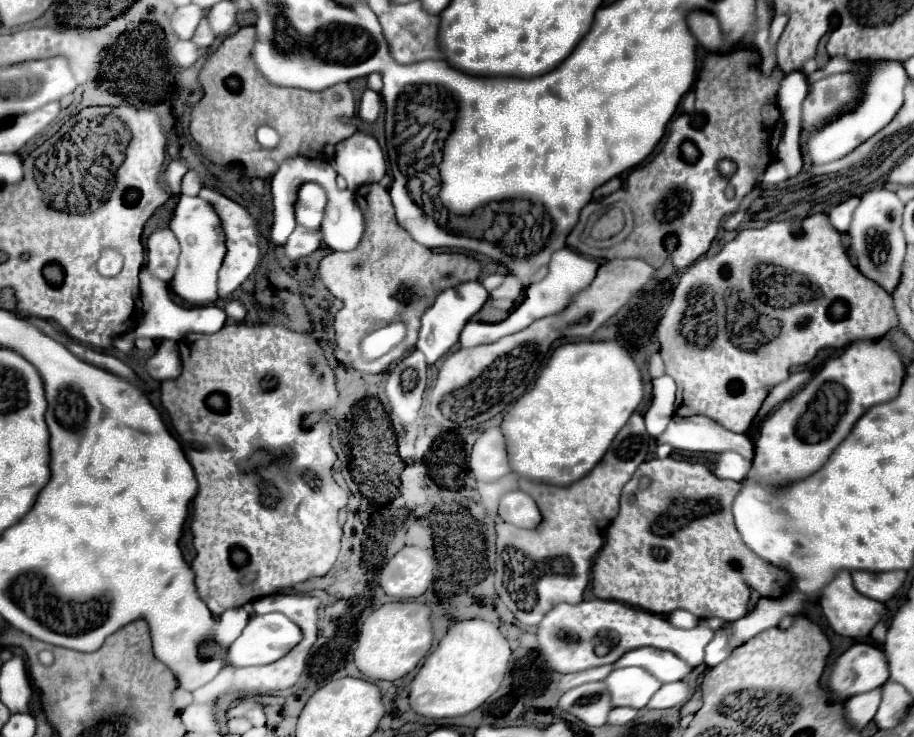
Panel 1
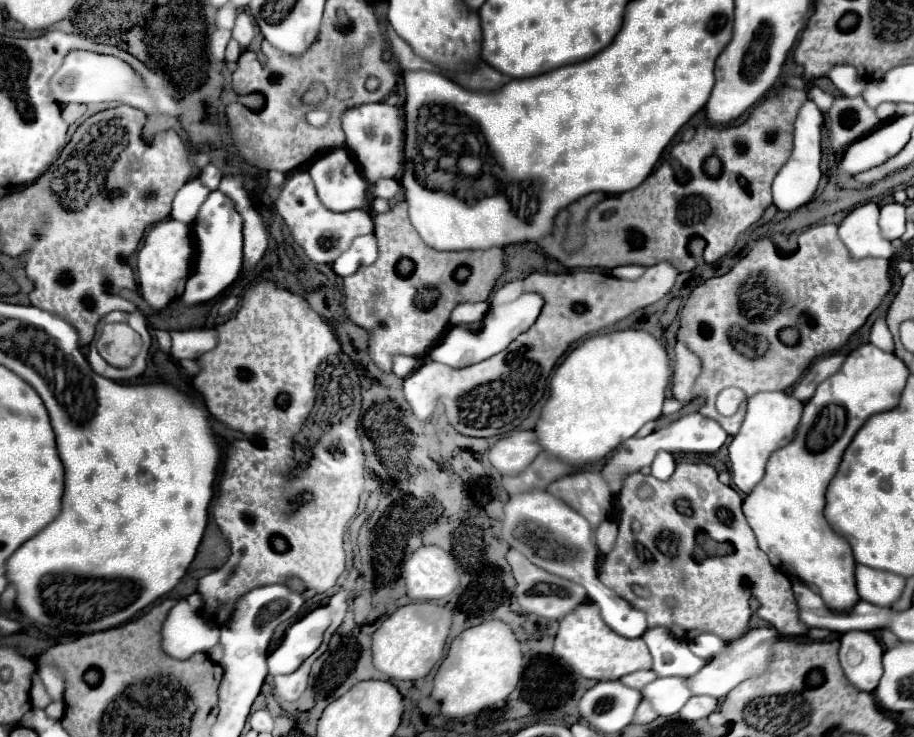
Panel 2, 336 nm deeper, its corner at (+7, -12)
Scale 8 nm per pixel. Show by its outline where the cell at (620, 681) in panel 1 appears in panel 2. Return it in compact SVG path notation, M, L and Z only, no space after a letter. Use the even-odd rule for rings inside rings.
M661 677L641 689L643 699L649 699L659 715L675 715L691 697L687 679L683 677Z

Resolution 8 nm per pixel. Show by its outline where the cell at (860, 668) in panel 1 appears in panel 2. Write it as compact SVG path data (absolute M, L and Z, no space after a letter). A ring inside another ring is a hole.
M849 631L841 637L839 663L847 679L861 691L875 691L883 675L883 647L867 631Z

